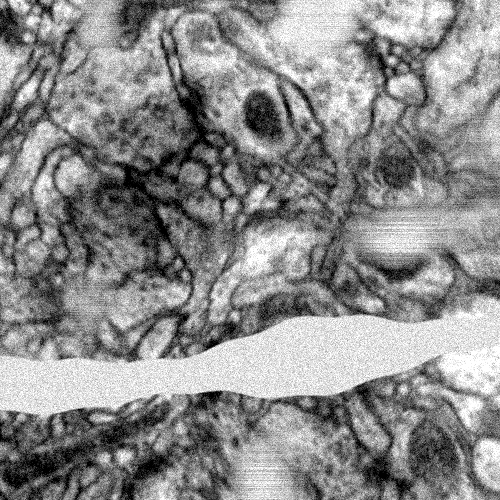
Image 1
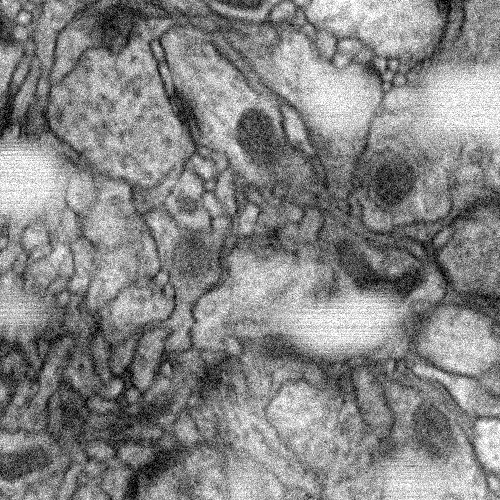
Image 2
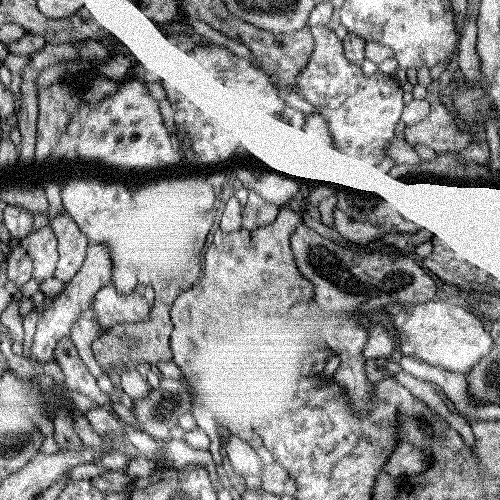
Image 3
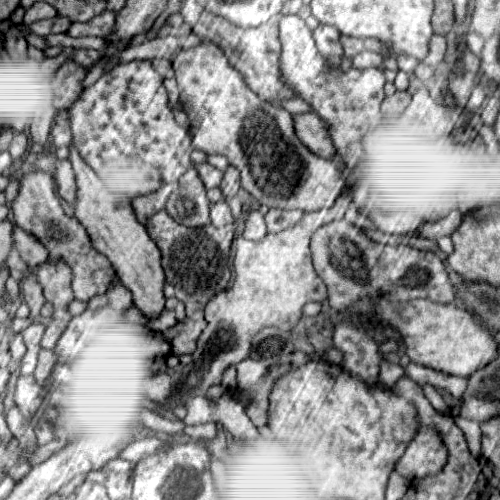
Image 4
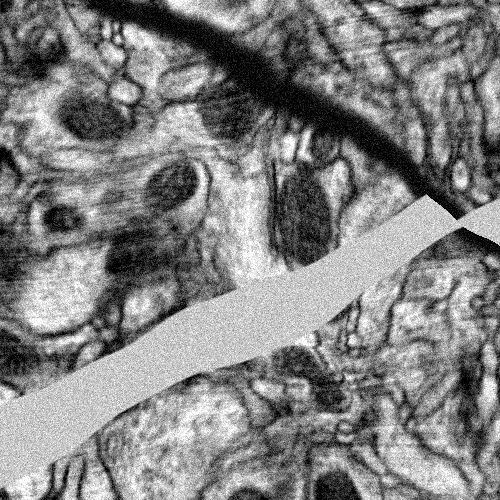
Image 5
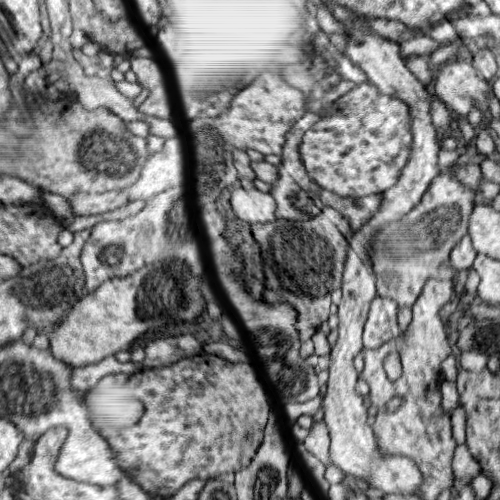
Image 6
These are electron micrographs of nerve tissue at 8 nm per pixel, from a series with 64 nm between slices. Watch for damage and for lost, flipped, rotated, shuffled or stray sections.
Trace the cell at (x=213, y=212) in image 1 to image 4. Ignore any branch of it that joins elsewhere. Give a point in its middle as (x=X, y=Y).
(x=187, y=205)

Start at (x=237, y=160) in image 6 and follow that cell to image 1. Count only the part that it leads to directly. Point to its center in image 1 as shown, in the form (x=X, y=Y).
(x=231, y=174)

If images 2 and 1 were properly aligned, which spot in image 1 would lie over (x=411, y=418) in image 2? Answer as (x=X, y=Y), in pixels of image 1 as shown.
(x=410, y=437)

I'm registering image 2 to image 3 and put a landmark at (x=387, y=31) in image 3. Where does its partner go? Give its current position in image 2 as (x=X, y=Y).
(x=363, y=26)

